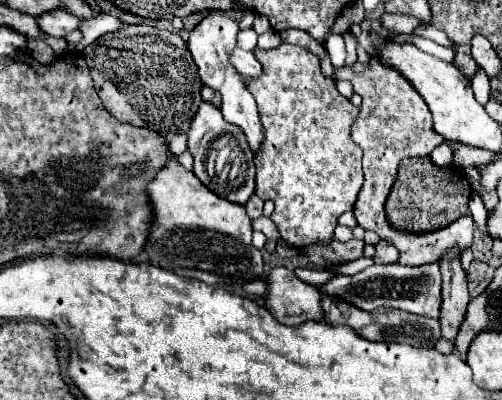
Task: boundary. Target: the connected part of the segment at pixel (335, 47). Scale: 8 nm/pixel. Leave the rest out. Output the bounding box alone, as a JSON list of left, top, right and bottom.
[325,36,346,67]

